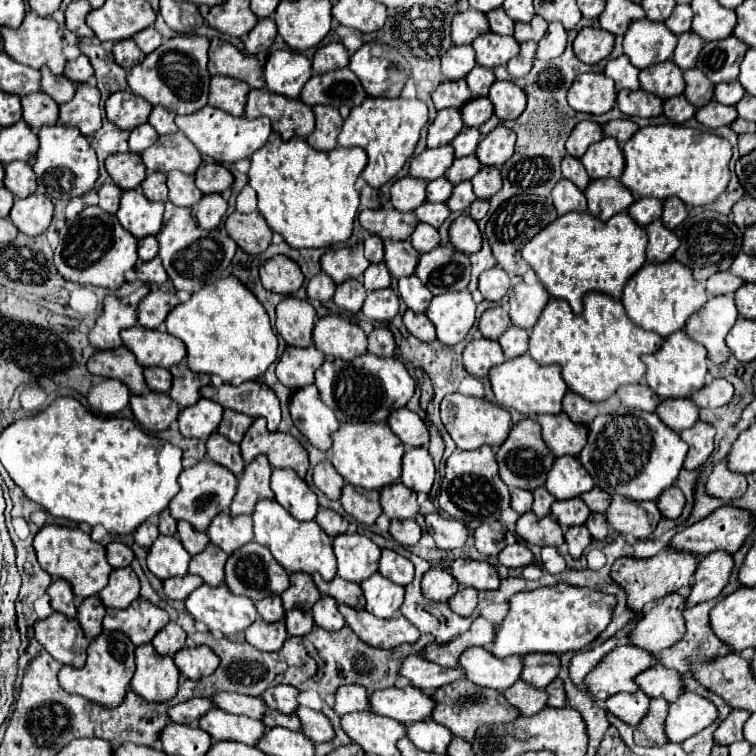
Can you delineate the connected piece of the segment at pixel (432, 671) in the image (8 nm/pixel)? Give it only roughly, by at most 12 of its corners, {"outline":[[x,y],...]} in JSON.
{"outline":[[410,655],[400,667],[400,677],[424,693],[464,677]]}

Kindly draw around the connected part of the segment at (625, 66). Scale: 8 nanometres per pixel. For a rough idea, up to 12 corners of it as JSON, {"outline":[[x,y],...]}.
{"outline":[[626,55],[610,59],[604,73],[620,89],[640,89],[640,69]]}

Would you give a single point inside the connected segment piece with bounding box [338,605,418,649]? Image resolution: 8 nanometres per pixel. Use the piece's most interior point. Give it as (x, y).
(386, 634)

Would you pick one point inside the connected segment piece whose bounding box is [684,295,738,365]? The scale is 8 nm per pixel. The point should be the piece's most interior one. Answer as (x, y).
(709, 326)

